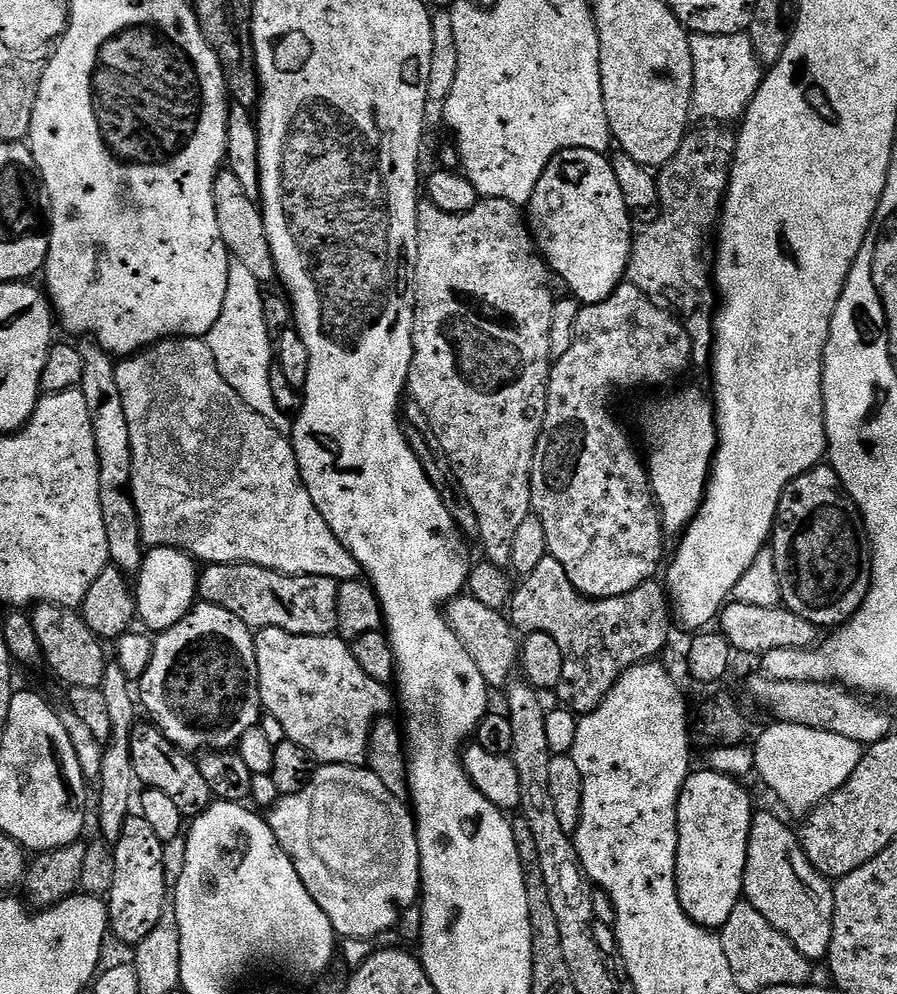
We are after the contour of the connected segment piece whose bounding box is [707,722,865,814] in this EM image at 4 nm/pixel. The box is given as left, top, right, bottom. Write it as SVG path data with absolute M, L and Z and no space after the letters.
M772 722L754 742L756 756L747 744L722 744L713 747L708 756L707 767L727 776L745 778L756 764L756 772L764 779L764 784L792 812L807 814L830 798L858 770L858 762L865 749L842 734L830 734L802 724Z

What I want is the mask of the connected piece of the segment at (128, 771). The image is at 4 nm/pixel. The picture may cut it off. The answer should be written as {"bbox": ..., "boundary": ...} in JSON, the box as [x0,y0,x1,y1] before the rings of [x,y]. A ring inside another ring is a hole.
{"bbox":[94,662,138,842],"boundary":[[[115,662],[109,663],[99,689],[106,698],[106,710],[110,710],[112,736],[106,742],[104,750],[103,766],[98,781],[98,787],[100,787],[100,805],[97,808],[95,805],[94,816],[100,819],[100,832],[105,836],[101,837],[105,841],[114,842],[122,834],[122,826],[126,822],[126,818],[133,811],[133,800],[138,792],[136,771],[132,765],[132,734],[138,727],[138,721],[136,721],[138,700],[134,695],[133,681],[128,679],[127,674],[122,670],[122,666]]]}

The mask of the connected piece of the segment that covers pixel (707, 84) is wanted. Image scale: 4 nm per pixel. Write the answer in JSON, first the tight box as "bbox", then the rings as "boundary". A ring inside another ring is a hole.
{"bbox":[691,33,762,122],"boundary":[[[744,33],[729,36],[691,37],[694,58],[692,111],[700,122],[739,121],[750,106],[762,79],[762,65],[750,38]]]}

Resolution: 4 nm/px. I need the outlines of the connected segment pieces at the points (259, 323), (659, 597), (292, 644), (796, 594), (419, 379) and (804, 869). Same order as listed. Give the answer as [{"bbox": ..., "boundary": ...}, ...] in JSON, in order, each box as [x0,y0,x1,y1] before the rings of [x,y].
[{"bbox":[206,259,293,434],"boundary":[[[229,259],[226,302],[222,302],[222,314],[218,314],[218,322],[214,322],[206,339],[211,353],[214,354],[214,362],[218,363],[222,378],[226,378],[230,386],[234,386],[238,398],[242,398],[242,402],[246,402],[250,410],[262,414],[262,418],[266,418],[266,422],[273,424],[277,430],[288,434],[292,431],[293,417],[287,412],[278,410],[278,402],[274,402],[274,393],[270,390],[270,370],[274,367],[274,338],[266,330],[266,318],[262,315],[264,293],[265,289],[258,282],[258,278],[254,278],[254,273],[243,262]]]},{"bbox":[510,555,674,714],"boundary":[[[550,555],[544,556],[542,562],[534,566],[531,574],[519,581],[510,601],[510,623],[517,633],[550,634],[550,638],[554,638],[554,642],[562,646],[564,665],[558,695],[560,695],[559,703],[563,707],[570,708],[577,714],[593,712],[604,701],[606,694],[610,694],[610,690],[627,668],[659,657],[656,655],[668,644],[668,631],[674,628],[674,617],[670,611],[665,585],[656,583],[655,579],[650,579],[642,586],[621,596],[593,600],[583,596],[572,585],[570,578],[566,578],[566,570],[562,570],[562,562],[558,562]]]},{"bbox":[255,628,394,766],"boundary":[[[261,628],[255,633],[256,638],[256,657],[258,658],[258,686],[260,687],[260,703],[263,711],[268,712],[276,719],[278,727],[284,731],[283,735],[287,739],[294,741],[298,746],[302,746],[302,750],[306,750],[313,761],[319,762],[321,765],[326,764],[351,764],[360,766],[368,759],[368,735],[372,729],[372,723],[380,716],[389,715],[394,708],[394,696],[388,693],[389,689],[383,684],[374,682],[374,678],[370,678],[362,670],[362,666],[358,666],[358,662],[354,658],[349,641],[341,638],[339,635],[331,636],[299,636],[298,634],[290,634],[281,628]]]},{"bbox":[770,463,872,630],"boundary":[[[827,463],[817,464],[786,486],[776,511],[770,550],[778,566],[783,607],[806,618],[806,622],[815,624],[817,629],[832,630],[845,624],[864,604],[872,585],[872,549],[868,542],[868,533],[864,530],[864,520],[860,517],[852,495],[845,490],[844,483]]]},{"bbox":[406,198,554,569],"boundary":[[[424,198],[421,199],[416,206],[416,225],[418,226],[416,313],[414,314],[414,334],[412,335],[412,365],[410,366],[406,392],[410,397],[411,403],[419,406],[422,410],[422,414],[426,414],[430,426],[434,426],[434,434],[438,434],[438,442],[442,442],[442,450],[446,450],[446,458],[450,458],[450,466],[454,466],[454,474],[458,474],[460,490],[466,498],[470,498],[470,506],[474,506],[474,514],[478,514],[478,540],[481,540],[481,542],[484,543],[485,554],[483,555],[488,562],[496,564],[500,568],[507,569],[512,563],[510,549],[514,547],[514,534],[517,532],[518,526],[522,526],[522,522],[526,522],[526,518],[532,512],[532,478],[536,466],[536,463],[534,462],[534,454],[536,453],[536,443],[540,437],[540,432],[544,428],[544,419],[546,418],[546,398],[548,397],[548,375],[552,373],[552,366],[554,363],[552,355],[550,354],[550,318],[552,317],[552,306],[554,303],[552,286],[550,283],[550,269],[548,265],[544,263],[544,257],[540,255],[540,249],[537,248],[536,242],[532,238],[532,230],[528,227],[525,213],[521,211],[517,205],[506,202],[505,200],[481,199],[474,212],[467,212],[466,214],[446,214],[442,210],[438,210],[438,206],[434,206],[427,198]]]},{"bbox":[743,811,834,962],"boundary":[[[757,811],[752,817],[750,826],[750,838],[748,839],[748,861],[744,871],[743,899],[774,926],[808,960],[813,962],[823,961],[830,950],[830,938],[832,937],[832,923],[834,922],[834,884],[824,876],[810,862],[810,858],[804,853],[800,844],[800,837],[795,827],[791,828],[784,820],[779,820],[772,812]]]}]

